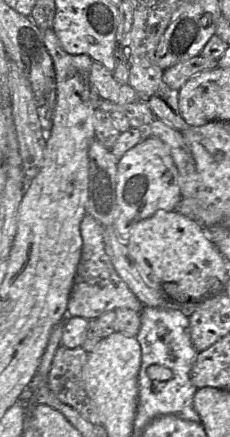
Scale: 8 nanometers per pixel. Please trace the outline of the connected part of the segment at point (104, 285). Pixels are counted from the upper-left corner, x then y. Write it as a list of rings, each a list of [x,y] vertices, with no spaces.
[[[85,214],[80,232],[83,241],[82,254],[67,305],[67,317],[83,317],[92,320],[107,311],[115,311],[119,308],[127,308],[141,314],[144,308],[142,303],[120,278],[105,253],[103,226],[93,216]]]

